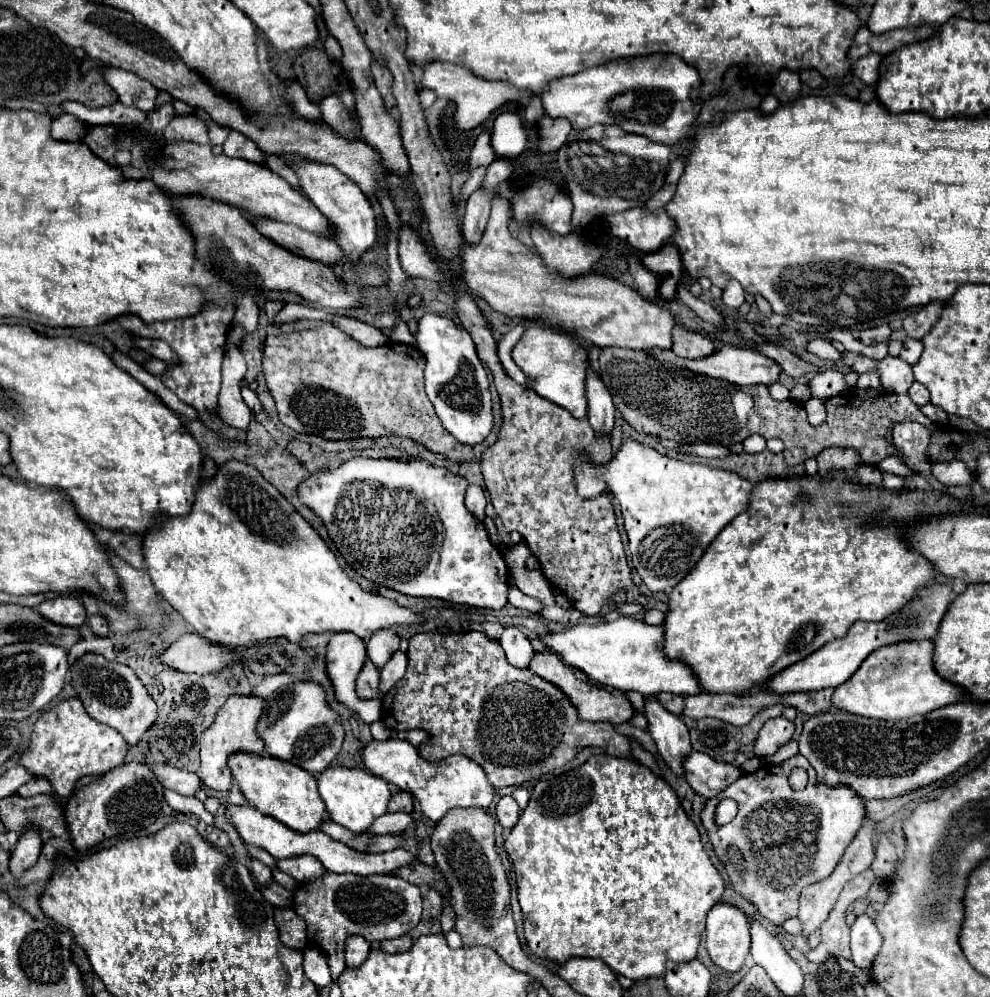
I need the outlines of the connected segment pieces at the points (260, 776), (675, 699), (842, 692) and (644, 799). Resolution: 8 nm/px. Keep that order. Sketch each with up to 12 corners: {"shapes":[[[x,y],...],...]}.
{"shapes":[[[234,754],[248,804],[296,832],[318,830],[316,778],[270,756]],[[660,692],[658,700],[668,712],[680,716],[684,696]],[[932,640],[872,652],[832,694],[876,720],[964,698],[932,664]],[[606,754],[506,838],[528,948],[632,980],[696,958],[724,880]]]}

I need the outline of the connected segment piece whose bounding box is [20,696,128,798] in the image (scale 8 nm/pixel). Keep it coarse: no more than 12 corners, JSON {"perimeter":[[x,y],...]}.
{"perimeter":[[58,700],[20,764],[68,798],[80,778],[124,764],[128,742]]}

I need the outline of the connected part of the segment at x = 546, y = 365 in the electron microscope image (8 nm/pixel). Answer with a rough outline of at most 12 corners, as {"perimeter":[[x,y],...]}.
{"perimeter":[[530,324],[512,352],[530,388],[586,418],[590,350]]}

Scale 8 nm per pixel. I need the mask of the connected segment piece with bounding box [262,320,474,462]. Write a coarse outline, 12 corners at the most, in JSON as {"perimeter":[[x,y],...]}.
{"perimeter":[[330,320],[268,326],[280,422],[404,436],[472,462],[424,392],[424,356]]}

